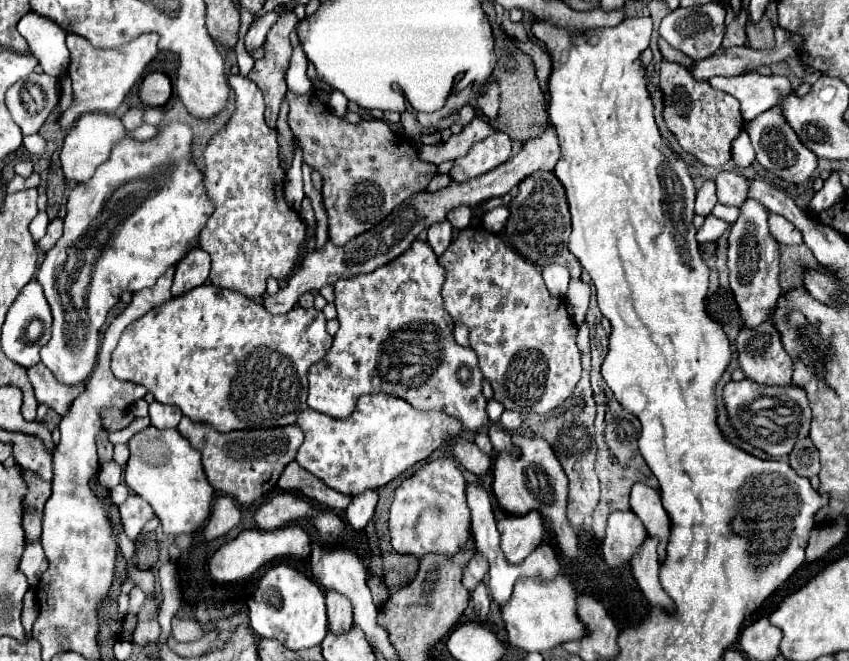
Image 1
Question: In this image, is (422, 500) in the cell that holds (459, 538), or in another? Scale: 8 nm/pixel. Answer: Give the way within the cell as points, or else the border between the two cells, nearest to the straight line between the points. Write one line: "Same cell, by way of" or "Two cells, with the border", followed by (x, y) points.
Same cell, by way of (434, 521)

